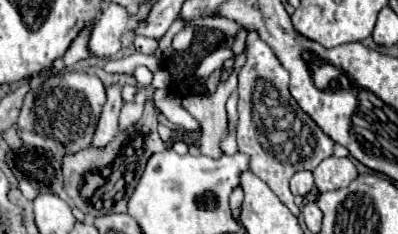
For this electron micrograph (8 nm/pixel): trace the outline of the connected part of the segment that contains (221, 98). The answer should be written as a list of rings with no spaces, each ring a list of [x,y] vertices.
[[[242,51],[236,57],[230,77],[226,79],[226,83],[220,83],[212,95],[192,95],[192,97],[182,99],[182,105],[202,127],[202,133],[198,139],[198,149],[200,149],[200,153],[204,153],[208,157],[218,159],[222,155],[220,137],[226,135],[226,127],[228,127],[224,105],[226,105],[230,93],[236,89],[236,83],[238,83],[236,73],[240,71],[244,61],[246,61],[246,51]]]

